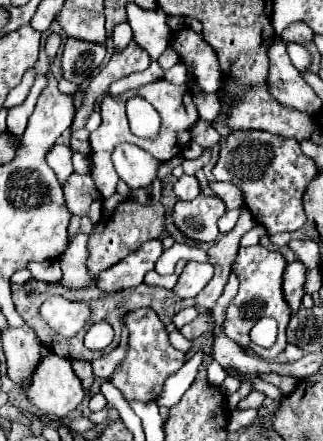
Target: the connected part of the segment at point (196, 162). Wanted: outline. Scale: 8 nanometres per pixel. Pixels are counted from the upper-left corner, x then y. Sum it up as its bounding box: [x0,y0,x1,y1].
[181,153,209,175]

